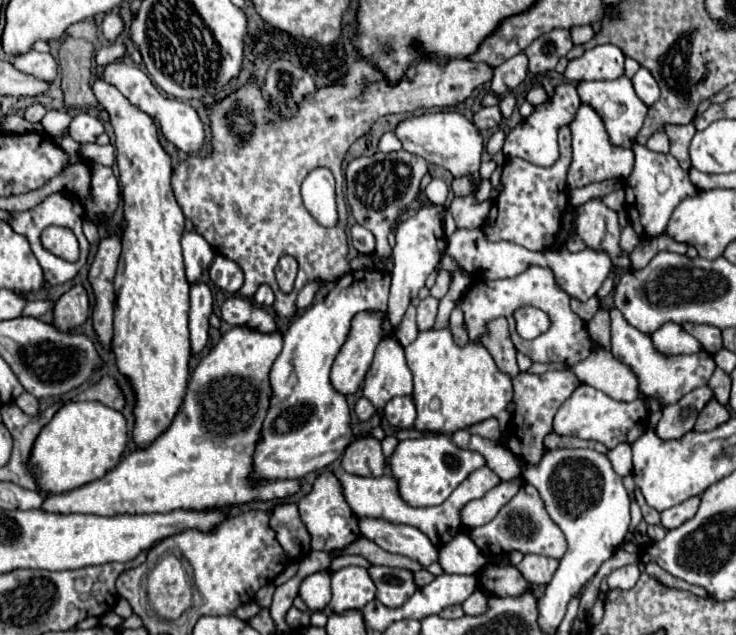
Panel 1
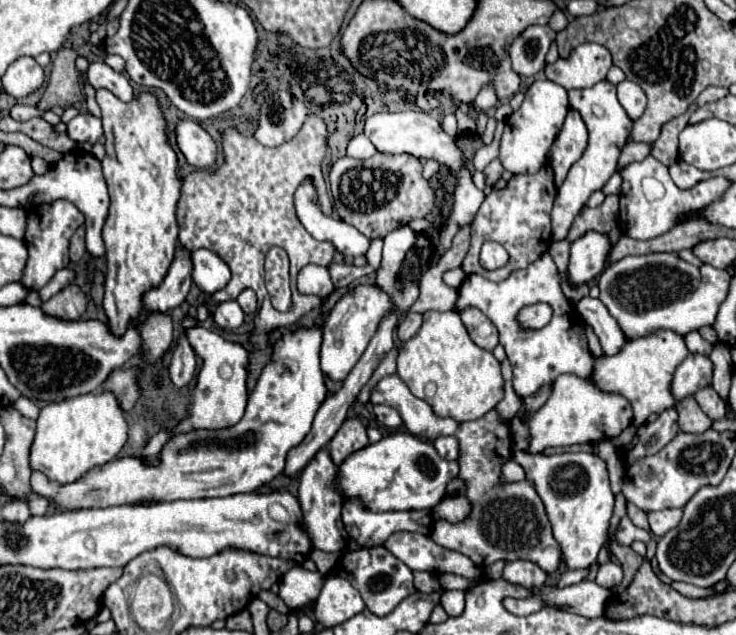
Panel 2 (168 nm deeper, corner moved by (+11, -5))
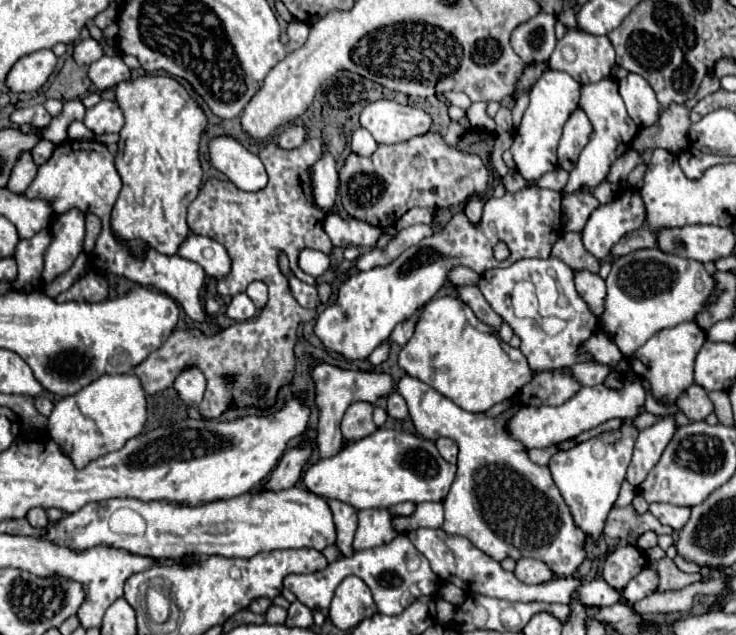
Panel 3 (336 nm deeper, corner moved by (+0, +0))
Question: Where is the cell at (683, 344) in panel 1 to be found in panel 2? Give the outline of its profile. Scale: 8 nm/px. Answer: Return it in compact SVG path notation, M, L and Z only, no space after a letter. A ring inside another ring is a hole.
M658 331L648 337L626 341L624 349L612 357L598 357L594 365L592 381L608 393L624 395L634 409L634 425L640 427L652 413L670 409L676 399L672 395L672 377L676 367L686 359L688 349L684 337L674 331Z

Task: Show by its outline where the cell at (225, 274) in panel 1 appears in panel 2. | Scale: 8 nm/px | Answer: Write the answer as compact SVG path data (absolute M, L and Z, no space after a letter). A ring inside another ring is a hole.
M194 249L190 251L192 259L192 281L204 293L216 293L230 281L228 265L210 249Z

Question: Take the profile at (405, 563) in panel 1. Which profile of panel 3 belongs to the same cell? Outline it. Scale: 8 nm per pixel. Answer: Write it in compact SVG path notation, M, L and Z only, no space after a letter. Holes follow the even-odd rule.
M521 558L517 562L517 568L515 568L515 576L525 582L525 584L543 584L547 580L551 580L555 574L551 572L551 568L541 562L541 560L535 560L535 558Z

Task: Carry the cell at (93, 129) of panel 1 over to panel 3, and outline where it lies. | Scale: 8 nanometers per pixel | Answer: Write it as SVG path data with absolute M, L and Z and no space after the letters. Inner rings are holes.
M101 100L85 114L85 126L93 134L107 134L107 132L119 132L123 128L123 112L115 102Z

